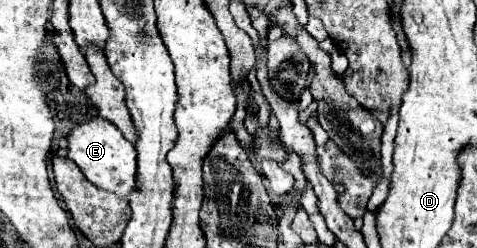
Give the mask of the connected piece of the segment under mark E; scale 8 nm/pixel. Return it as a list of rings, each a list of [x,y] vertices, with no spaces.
[[[95,115],[87,123],[81,123],[71,129],[67,135],[69,147],[67,157],[77,163],[77,167],[83,171],[83,175],[99,189],[117,193],[119,197],[129,197],[137,189],[135,175],[137,175],[137,153],[133,143],[127,143],[121,131],[107,119]]]

